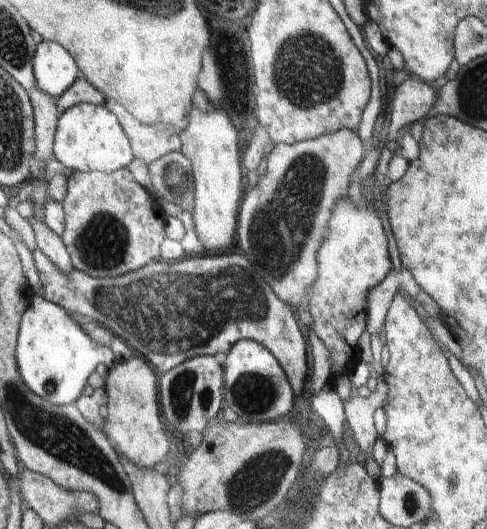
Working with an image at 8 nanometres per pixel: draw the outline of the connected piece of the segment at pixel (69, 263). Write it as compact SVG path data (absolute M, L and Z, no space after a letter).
M37 215L31 218L30 222L34 226L39 249L43 250L63 272L71 274L73 268L76 267L74 266L71 252L69 252L64 242L64 236L57 234L46 222L41 222Z

